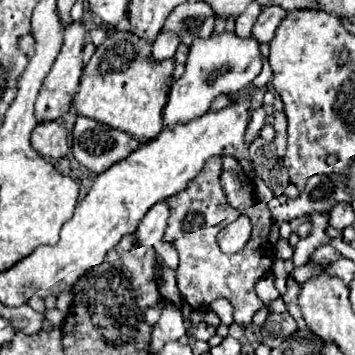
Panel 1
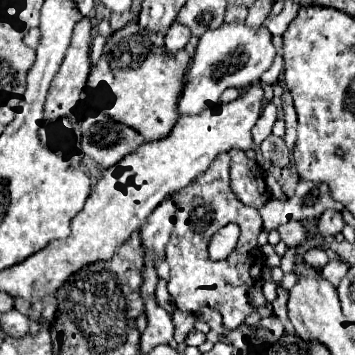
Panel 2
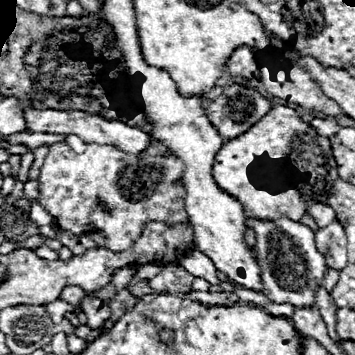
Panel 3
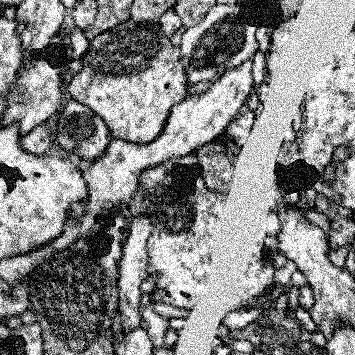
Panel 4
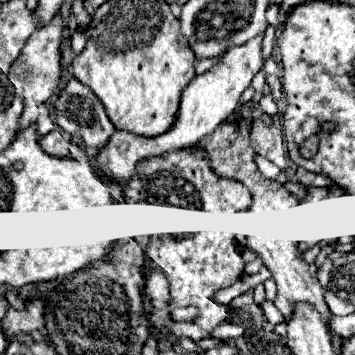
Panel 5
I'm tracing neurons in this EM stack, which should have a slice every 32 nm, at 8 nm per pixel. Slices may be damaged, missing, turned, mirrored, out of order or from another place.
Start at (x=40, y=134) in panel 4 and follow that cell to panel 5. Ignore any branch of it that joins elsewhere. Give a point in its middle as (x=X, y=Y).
(x=57, y=145)

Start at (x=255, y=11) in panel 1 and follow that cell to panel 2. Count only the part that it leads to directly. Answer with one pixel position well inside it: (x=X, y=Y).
(x=260, y=10)

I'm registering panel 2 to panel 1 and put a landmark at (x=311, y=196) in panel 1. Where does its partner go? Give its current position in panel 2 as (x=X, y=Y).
(x=300, y=202)

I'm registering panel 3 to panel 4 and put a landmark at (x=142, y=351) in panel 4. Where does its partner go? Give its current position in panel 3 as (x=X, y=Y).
(x=4, y=124)

